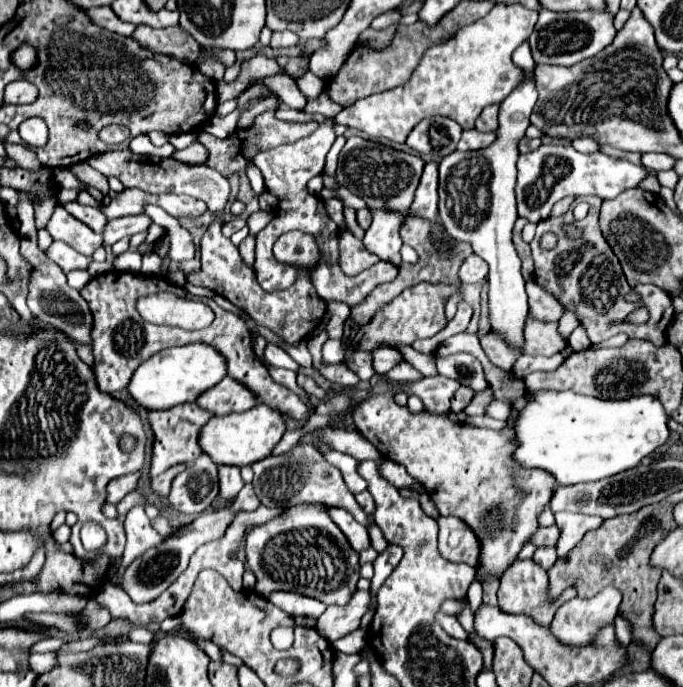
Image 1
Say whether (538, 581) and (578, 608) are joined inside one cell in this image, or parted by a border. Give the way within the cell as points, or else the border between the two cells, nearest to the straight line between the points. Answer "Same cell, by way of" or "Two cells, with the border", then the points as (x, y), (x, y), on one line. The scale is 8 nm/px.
Two cells, with the border (551, 625), (552, 620), (554, 619), (554, 615), (558, 608), (565, 601), (577, 597)

